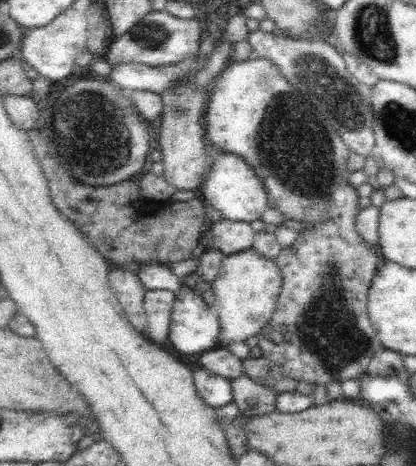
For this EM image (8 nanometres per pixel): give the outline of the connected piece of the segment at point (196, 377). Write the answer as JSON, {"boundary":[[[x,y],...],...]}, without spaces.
{"boundary":[[[204,368],[193,371],[193,382],[200,398],[214,409],[233,401],[230,378],[214,374]]]}

